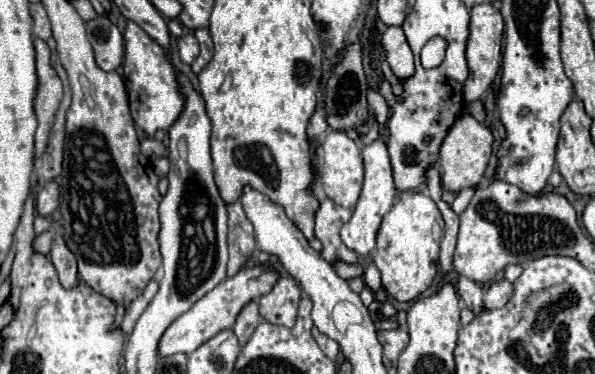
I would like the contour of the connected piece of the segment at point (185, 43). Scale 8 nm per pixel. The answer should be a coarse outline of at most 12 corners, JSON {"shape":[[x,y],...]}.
{"shape":[[191,32],[177,40],[179,56],[191,64],[199,56],[199,42]]}

